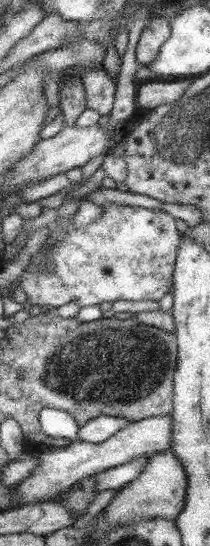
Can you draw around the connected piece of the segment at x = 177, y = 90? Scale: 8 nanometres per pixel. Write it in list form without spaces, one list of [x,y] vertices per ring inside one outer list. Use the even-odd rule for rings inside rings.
[[[183,77],[173,81],[156,80],[144,83],[136,92],[137,108],[155,109],[166,103],[174,103],[185,95],[194,77]]]

